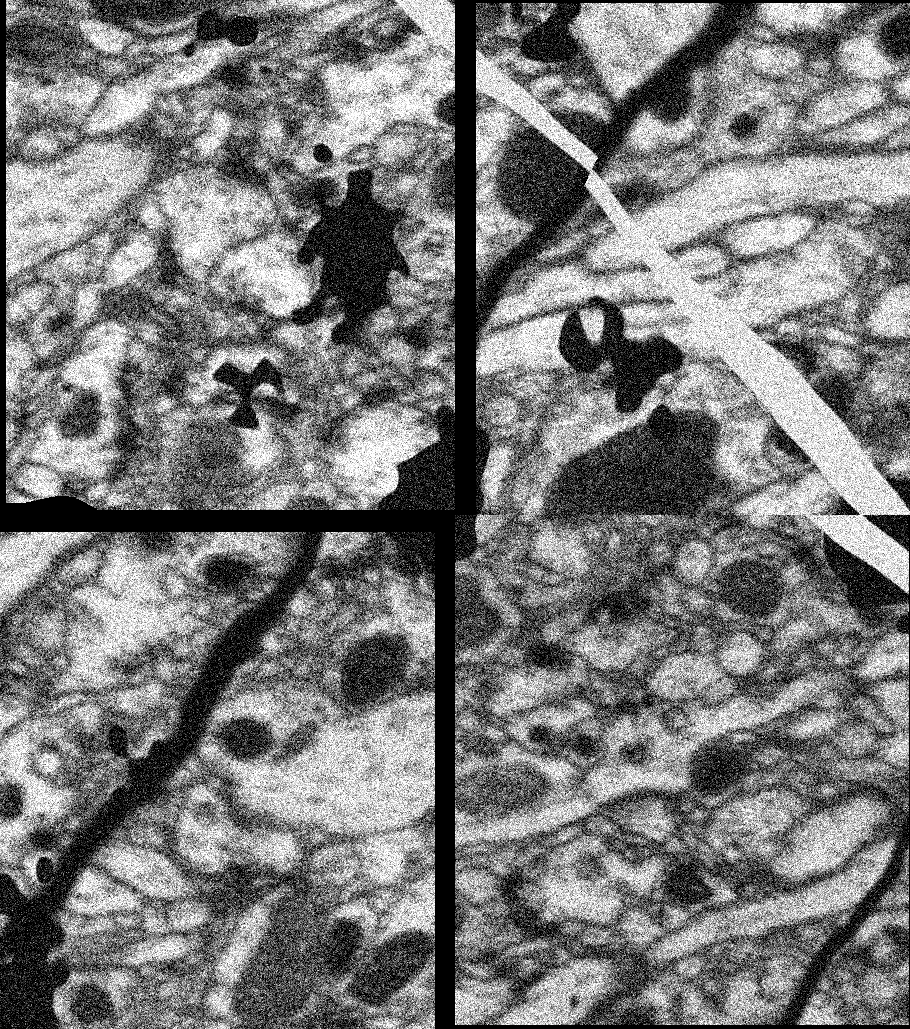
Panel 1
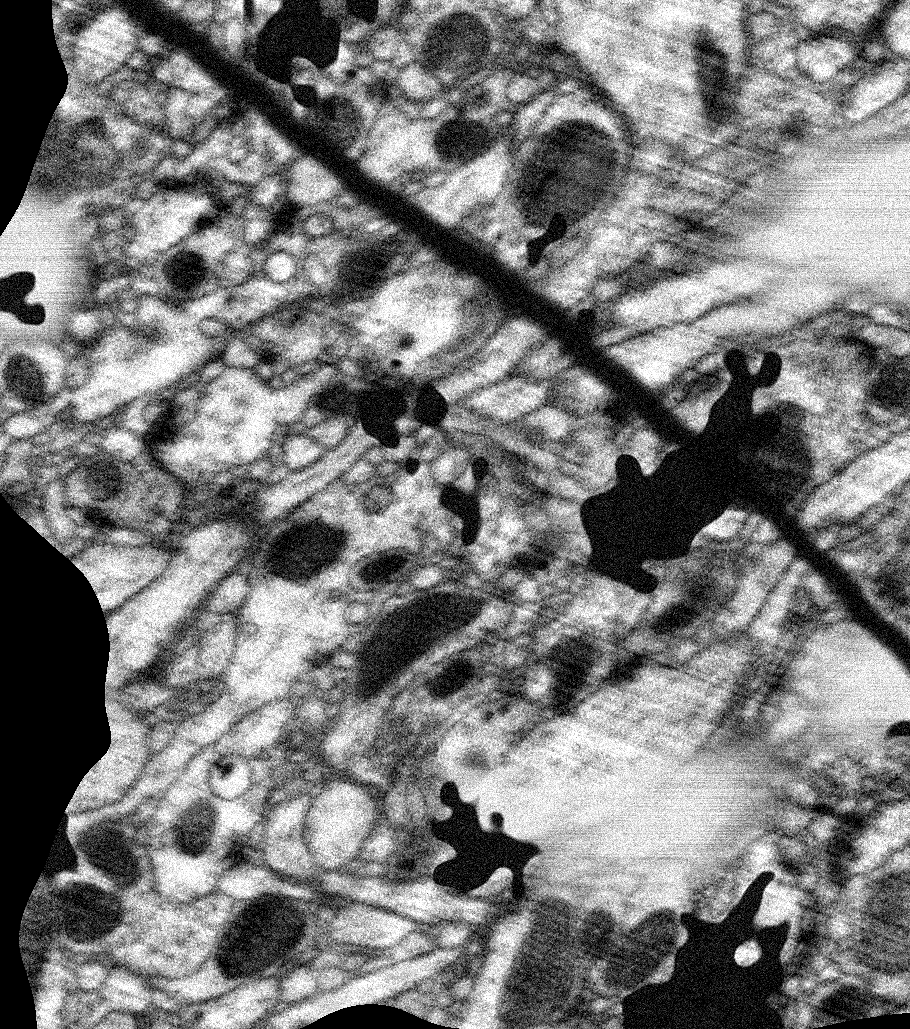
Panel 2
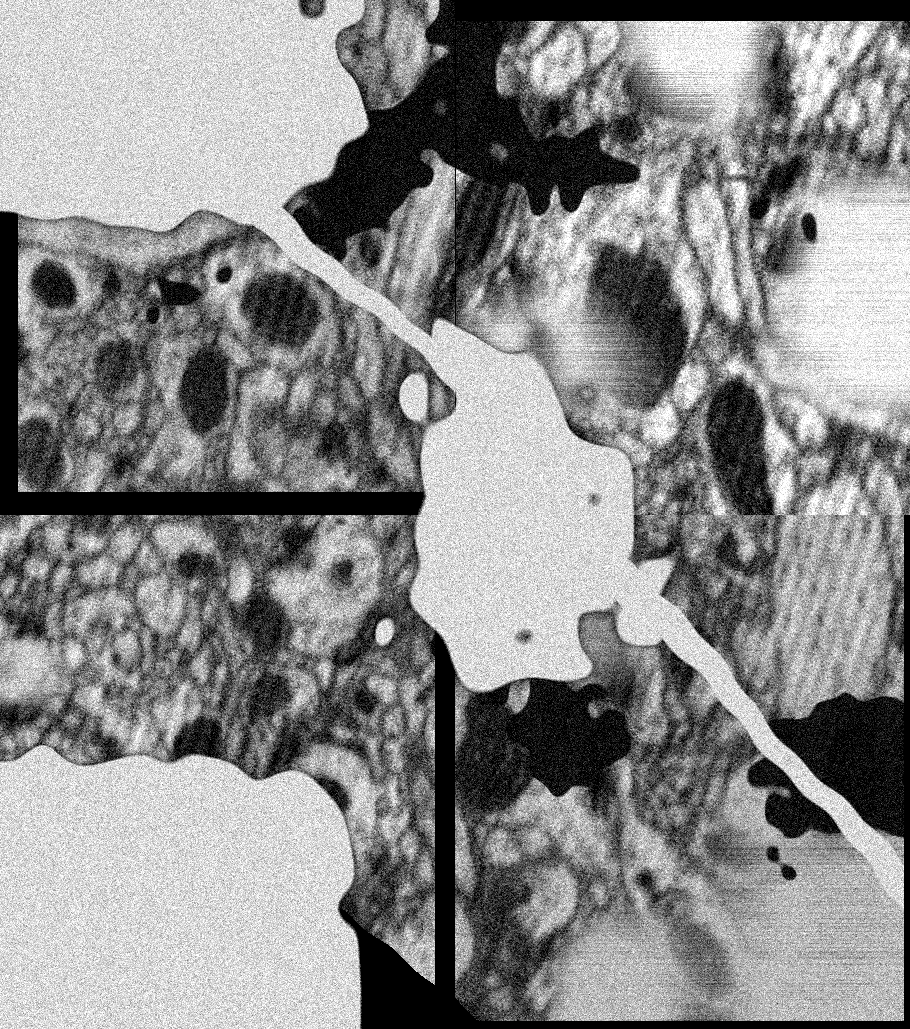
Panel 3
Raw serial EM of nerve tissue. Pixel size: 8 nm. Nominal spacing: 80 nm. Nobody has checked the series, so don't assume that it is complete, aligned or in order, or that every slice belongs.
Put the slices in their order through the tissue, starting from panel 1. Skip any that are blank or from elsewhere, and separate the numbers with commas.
1, 2, 3

